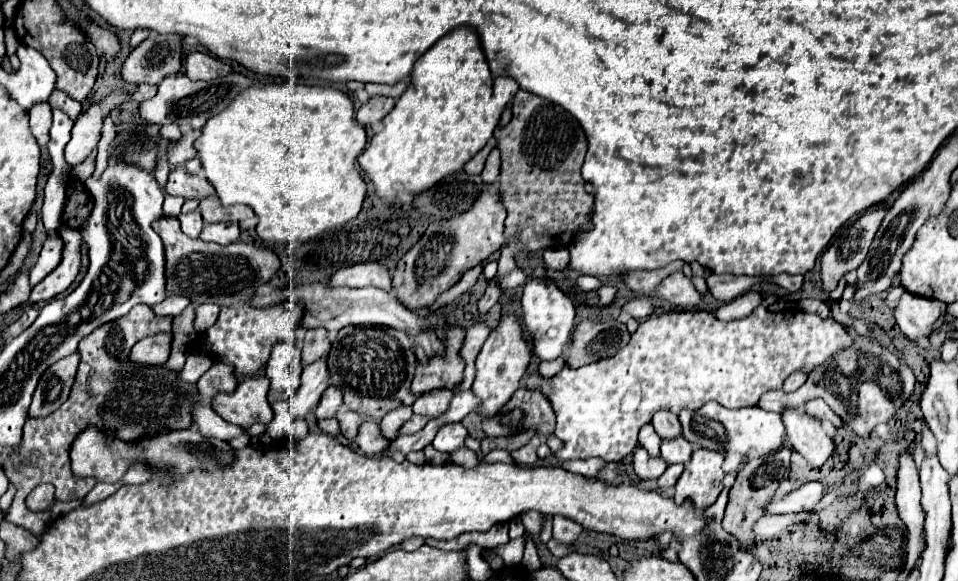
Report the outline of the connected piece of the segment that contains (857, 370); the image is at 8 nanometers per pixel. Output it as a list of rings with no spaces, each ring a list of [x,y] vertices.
[[[856,333],[850,335],[854,339],[852,349],[842,351],[840,355],[836,355],[836,359],[828,359],[828,363],[822,363],[820,367],[814,367],[812,375],[808,375],[808,381],[800,389],[796,389],[794,393],[784,393],[782,389],[766,391],[756,405],[766,411],[780,413],[784,405],[802,407],[806,401],[820,397],[836,411],[836,415],[842,417],[842,421],[856,435],[870,435],[870,431],[878,423],[890,421],[894,411],[902,407],[902,403],[912,395],[914,373],[878,341],[860,337]]]

